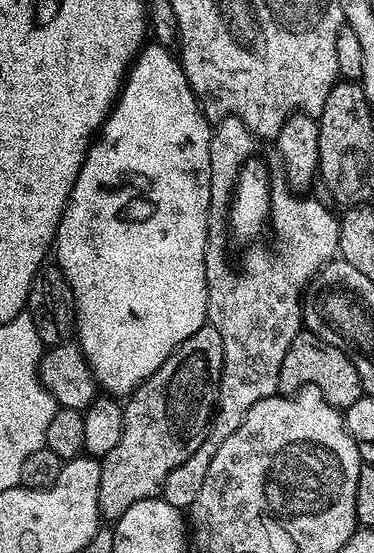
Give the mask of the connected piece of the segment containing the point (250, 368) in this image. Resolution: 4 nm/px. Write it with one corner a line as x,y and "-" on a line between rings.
234,116
230,118
223,118
221,121
214,123
212,132
211,132
211,143
209,144
209,160
211,161
211,207
209,208
209,212
207,213
207,247
205,248
205,280
207,281
207,322
213,328
217,328
217,333
221,335
221,344
223,345
223,371
221,372
221,380
219,381
219,396
217,399
217,405
215,408
214,415
211,419
211,425
207,427
207,434
201,440
201,448
197,448
197,452
193,452
193,456
189,456
187,460
182,462
181,464
177,464
177,468
173,468
173,472
169,472
169,476
165,480
165,484
163,485
162,498
165,499
169,504
173,504
173,508
177,508
181,511
186,511
193,504
193,500
197,500
197,492
201,492
201,483
205,480
205,475
209,473
209,464
213,464
213,456
217,456
217,448
221,448
221,444
225,444
225,440
229,440
229,436
233,436
233,432
237,432
237,428
241,428
241,424
245,420
245,416
249,416
249,408
253,408
253,404
257,404
261,400
265,400
266,398
273,398
279,394
279,373
281,372
281,360
285,360
285,352
289,352
289,344
293,344
293,336
297,336
301,327
303,326
303,303
301,301
301,295
307,285
308,282
311,281
312,278
315,277
316,274
319,273
320,270
323,269
324,266
327,265
328,262
332,261
339,254
339,218
337,214
334,214
333,211
330,210
327,206
322,206
321,203
318,202
315,198
303,198
307,196
300,196
296,191
291,189
291,185
287,183
287,173
285,172
285,168
283,167
283,161
281,160
281,156
277,153
271,152
268,153
269,156
265,158
266,167
269,171
269,183
271,189
271,197
269,199
269,226
270,229
275,229
275,251
271,250
247,250
243,254
243,259
239,262
239,267
236,270
231,270
231,262
227,259
227,238
229,234
229,230
227,227
227,211
229,209
229,203
231,201
231,191
235,189
235,176
239,173
240,166
243,165
244,162
247,161
248,158
252,157
253,150
251,150
251,142
253,143
253,135
251,133
250,128
244,124
240,118
236,118

